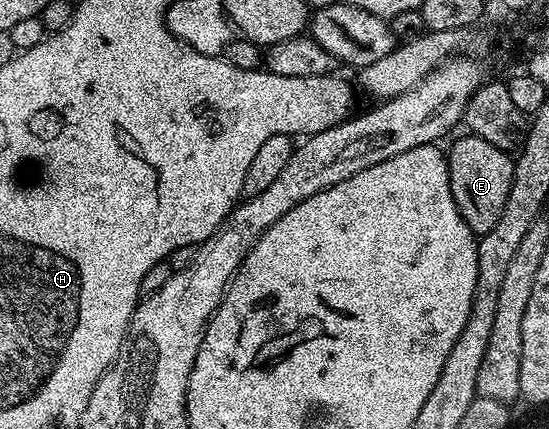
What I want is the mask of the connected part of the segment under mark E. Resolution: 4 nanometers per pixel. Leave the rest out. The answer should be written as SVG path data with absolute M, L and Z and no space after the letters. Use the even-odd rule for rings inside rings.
M462 135L462 139L447 147L451 197L455 197L463 221L467 221L474 235L480 237L492 229L495 221L499 221L503 205L507 205L507 193L511 193L513 180L513 159L510 152L495 149L495 145L483 141L483 137Z

